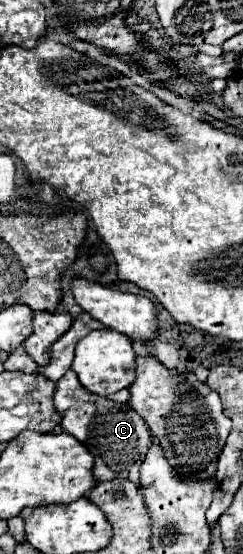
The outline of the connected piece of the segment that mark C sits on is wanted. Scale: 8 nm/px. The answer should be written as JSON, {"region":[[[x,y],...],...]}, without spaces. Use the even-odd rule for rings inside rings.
{"region":[[[73,370],[57,380],[57,392],[53,400],[55,408],[63,414],[61,426],[65,428],[65,432],[75,436],[95,456],[95,484],[115,478],[127,478],[137,488],[141,488],[139,466],[141,460],[145,460],[145,452],[149,452],[149,444],[153,438],[149,426],[145,426],[145,420],[129,404],[119,404],[85,390]]]}

